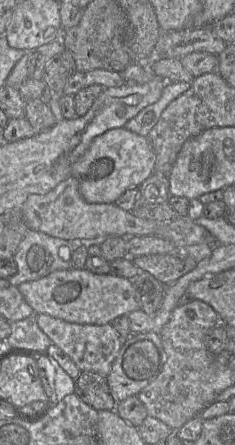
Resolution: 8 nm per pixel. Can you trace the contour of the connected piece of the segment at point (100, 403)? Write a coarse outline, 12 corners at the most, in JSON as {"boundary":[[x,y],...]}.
{"boundary":[[80,373],[74,394],[97,411],[118,403],[106,377]]}

